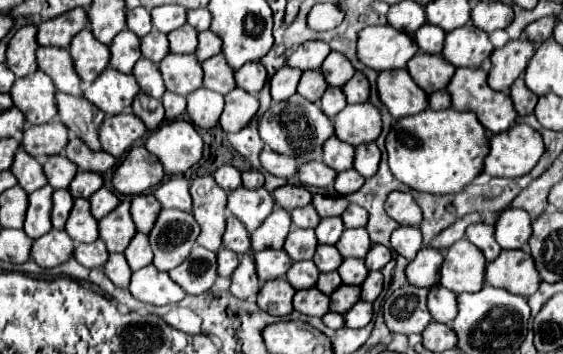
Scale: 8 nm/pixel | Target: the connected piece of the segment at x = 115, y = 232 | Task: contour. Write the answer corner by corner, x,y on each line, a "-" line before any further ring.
123,200
111,214
99,220
99,238
105,242
109,252
123,252
135,232
129,214
129,200

